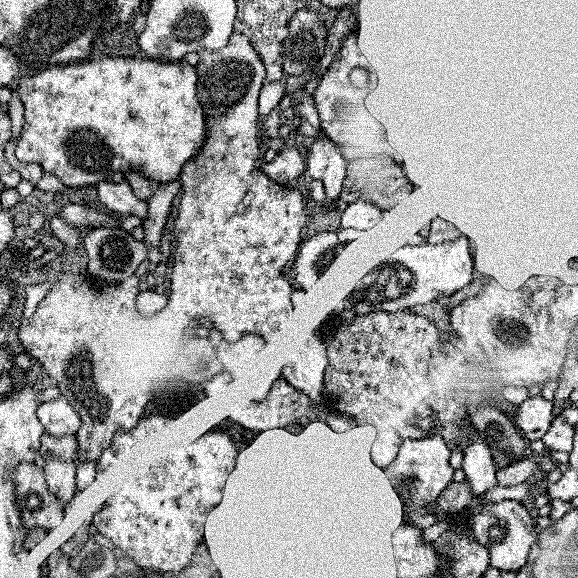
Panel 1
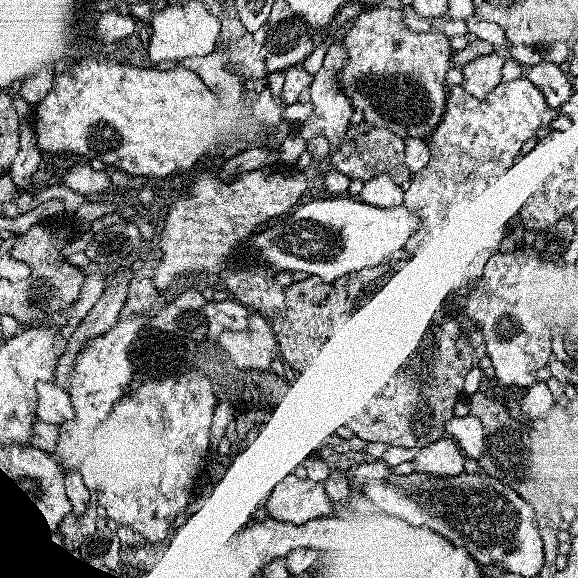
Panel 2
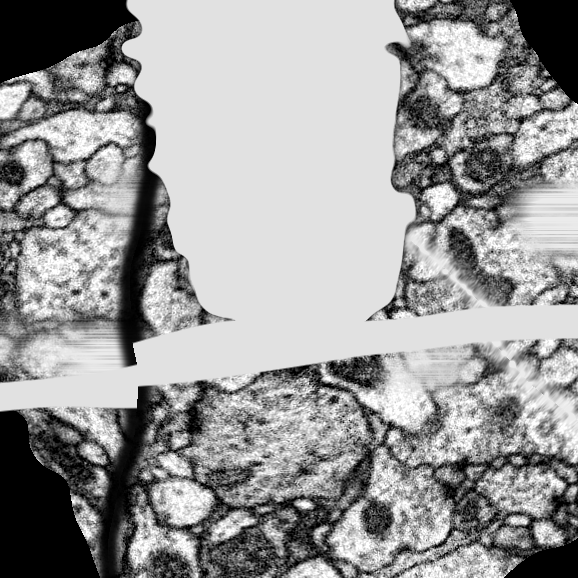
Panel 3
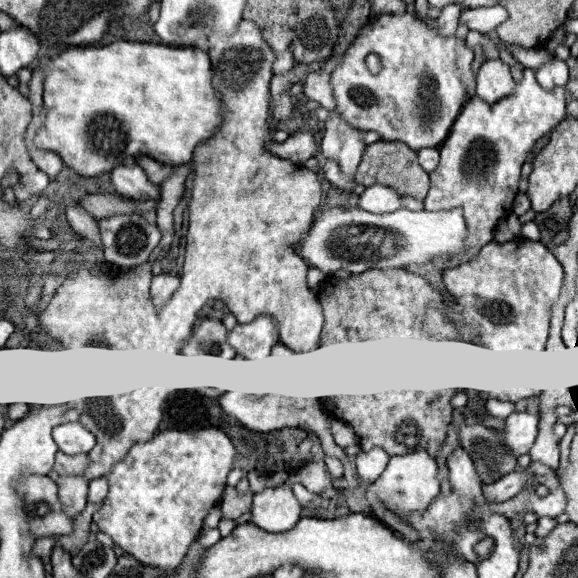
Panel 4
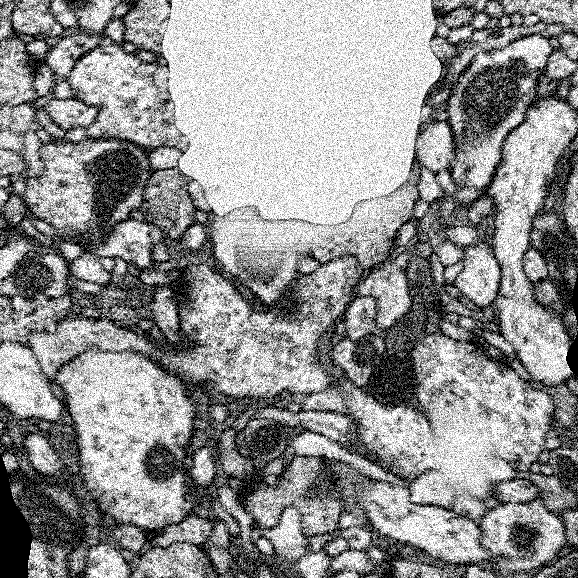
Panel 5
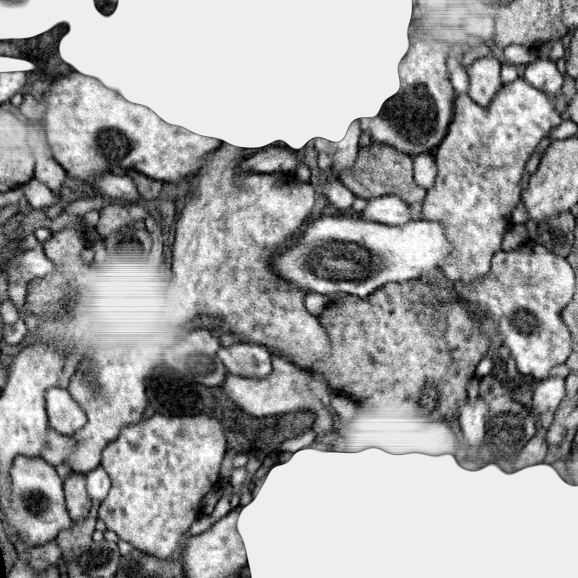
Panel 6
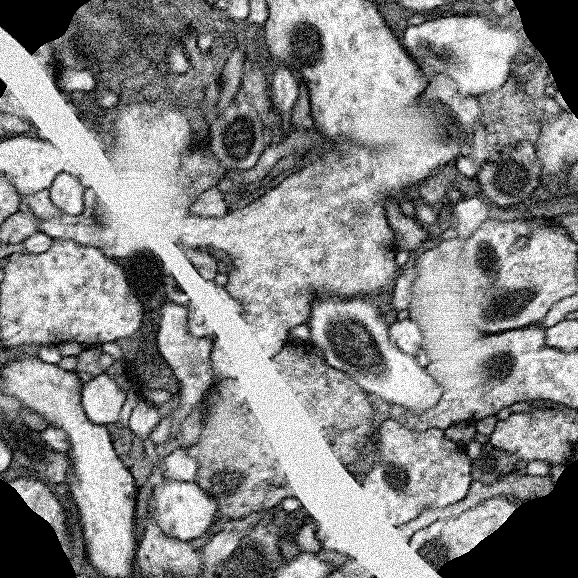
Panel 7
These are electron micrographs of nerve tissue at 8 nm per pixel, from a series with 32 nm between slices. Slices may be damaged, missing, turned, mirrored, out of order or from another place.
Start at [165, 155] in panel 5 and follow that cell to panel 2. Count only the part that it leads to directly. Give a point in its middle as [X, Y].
[417, 152]

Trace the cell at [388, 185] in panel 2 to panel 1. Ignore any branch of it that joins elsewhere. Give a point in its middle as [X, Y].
[362, 215]

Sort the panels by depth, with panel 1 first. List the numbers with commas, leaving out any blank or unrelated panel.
1, 4, 7, 3, 6, 5, 2

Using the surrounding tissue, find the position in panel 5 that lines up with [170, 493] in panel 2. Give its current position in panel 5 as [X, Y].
[504, 387]

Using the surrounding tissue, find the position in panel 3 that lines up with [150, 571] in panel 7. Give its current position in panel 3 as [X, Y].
[141, 564]

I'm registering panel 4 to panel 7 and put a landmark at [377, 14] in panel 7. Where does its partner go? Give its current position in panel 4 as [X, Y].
[129, 45]

